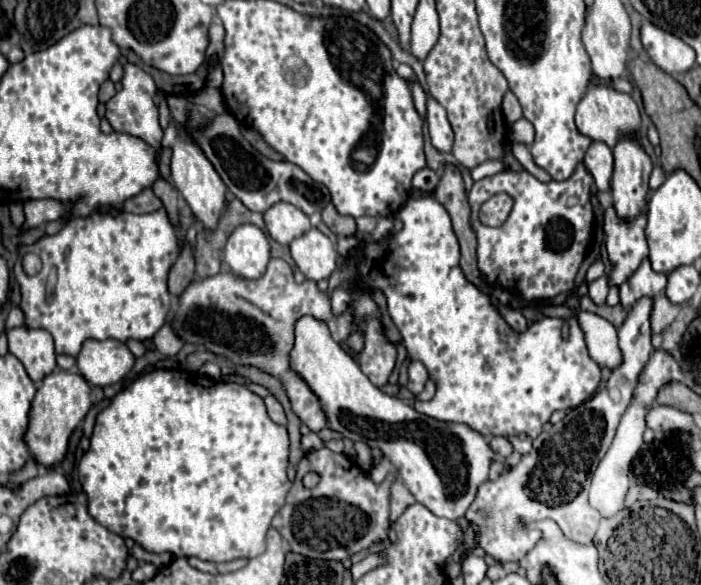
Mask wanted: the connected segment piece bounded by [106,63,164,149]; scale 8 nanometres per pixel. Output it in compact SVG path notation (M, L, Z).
M128 63L124 65L124 77L122 77L122 91L118 91L108 103L106 103L106 119L112 125L114 131L126 133L132 137L142 139L154 149L160 149L162 129L158 125L158 107L154 105L152 97L156 93L156 85L148 73L144 73L140 67Z

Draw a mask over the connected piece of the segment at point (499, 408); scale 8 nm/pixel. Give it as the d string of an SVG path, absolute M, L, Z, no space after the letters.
M420 197L420 199L408 199L397 217L403 222L402 231L398 233L390 233L390 237L380 239L376 243L368 243L362 251L360 261L356 261L354 265L354 273L356 273L356 281L344 281L340 283L340 287L360 287L360 289L378 289L384 293L386 303L388 303L388 315L392 317L394 325L398 327L402 339L406 341L406 349L410 353L410 359L424 363L424 367L428 369L428 375L432 377L432 381L436 383L436 395L432 401L422 403L416 401L414 409L422 415L428 415L432 419L440 419L446 423L468 423L468 427L472 427L474 431L480 431L480 435L484 437L492 437L492 435L518 435L518 433L526 433L528 437L536 439L544 425L550 421L550 415L558 409L572 409L578 407L580 403L584 403L586 399L590 399L594 395L594 391L598 389L600 383L600 365L588 355L586 343L584 343L584 333L580 329L580 325L576 323L576 319L570 319L570 335L562 337L562 319L550 319L544 317L540 323L532 323L524 333L514 333L512 327L508 327L508 323L504 323L504 317L500 315L496 303L492 301L490 295L486 295L484 291L480 291L478 287L474 287L464 273L460 271L460 247L456 243L456 235L452 235L452 221L448 219L448 211L444 211L444 207L440 207L440 203L436 203L436 199L432 197Z

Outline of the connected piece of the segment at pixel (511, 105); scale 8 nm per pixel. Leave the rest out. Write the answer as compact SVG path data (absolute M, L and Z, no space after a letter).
M508 91L508 93L506 93L506 97L504 97L504 103L502 103L502 113L504 113L504 117L506 117L508 125L512 125L514 121L518 121L518 119L522 117L520 103L518 103L518 99L514 97L514 93L512 93L512 91Z

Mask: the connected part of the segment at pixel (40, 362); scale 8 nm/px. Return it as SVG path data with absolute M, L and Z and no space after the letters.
M16 327L10 329L6 335L8 335L10 353L20 359L34 385L38 385L48 373L56 369L54 341L48 331Z

